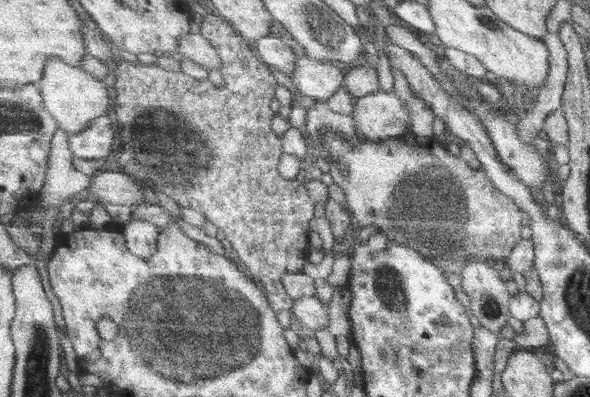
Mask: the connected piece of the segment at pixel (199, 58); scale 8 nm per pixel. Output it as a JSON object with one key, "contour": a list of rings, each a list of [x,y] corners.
{"contour":[[[200,33],[184,34],[179,41],[181,54],[187,59],[194,60],[197,64],[205,67],[208,71],[221,72],[223,61],[217,49],[211,44],[208,38]]]}

